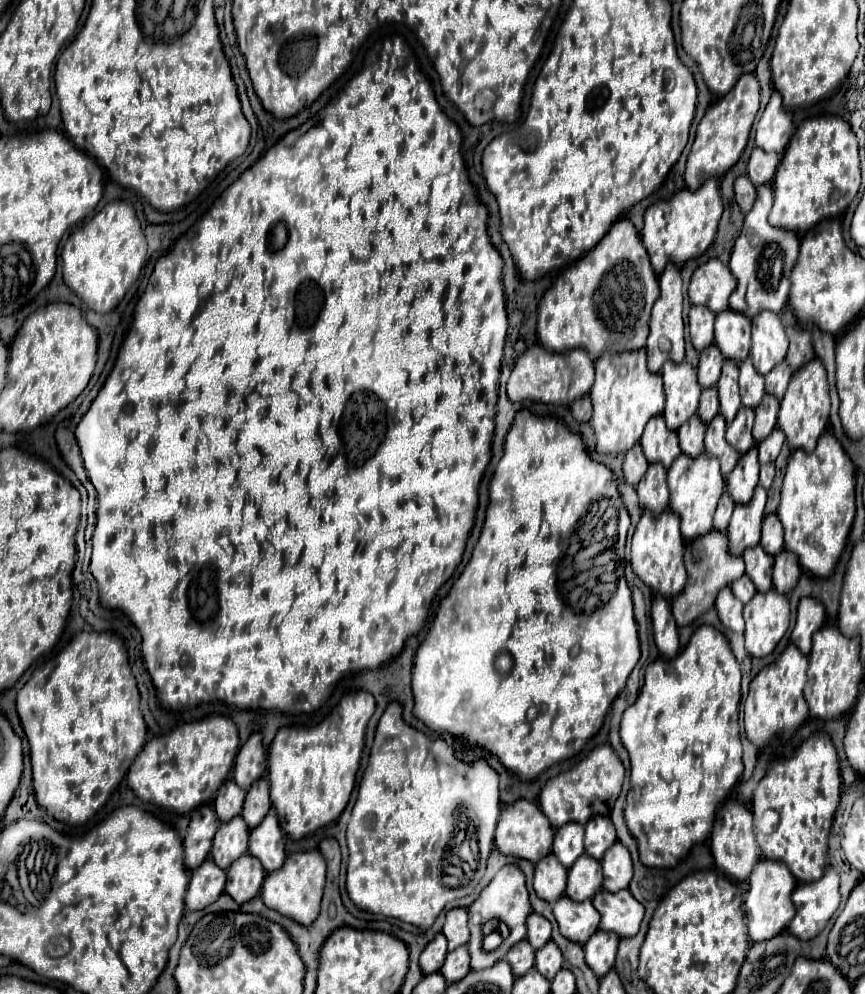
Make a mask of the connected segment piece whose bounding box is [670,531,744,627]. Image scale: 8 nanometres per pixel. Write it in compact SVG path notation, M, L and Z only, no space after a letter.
M710 531L708 535L698 537L692 543L688 543L686 553L684 553L684 565L688 571L686 589L682 591L682 595L674 597L670 603L678 627L690 625L698 615L712 609L718 591L744 575L742 557L734 557L726 551L726 533L718 533L718 531Z

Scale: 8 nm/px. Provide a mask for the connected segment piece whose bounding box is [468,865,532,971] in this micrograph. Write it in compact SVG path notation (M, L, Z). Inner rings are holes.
M506 865L506 867L502 867L502 869L496 873L496 877L490 881L490 885L480 893L480 897L468 907L468 917L470 917L468 927L470 927L470 931L472 931L472 937L470 937L470 941L468 941L468 951L470 951L470 957L472 957L472 969L474 969L474 971L488 969L488 967L492 967L494 963L502 961L502 959L506 957L508 949L510 949L514 943L518 943L518 941L522 941L522 939L526 937L526 919L528 919L530 913L532 913L532 907L530 907L530 901L528 901L528 891L526 891L524 873L522 873L516 865ZM490 919L500 919L500 921L504 921L504 923L508 925L508 929L510 929L508 939L506 939L496 951L492 951L492 953L488 953L488 951L482 949L482 925L484 925L486 921L490 921Z

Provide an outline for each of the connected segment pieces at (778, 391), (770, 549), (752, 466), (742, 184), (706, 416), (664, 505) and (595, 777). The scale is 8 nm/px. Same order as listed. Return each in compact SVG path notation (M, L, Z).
M782 361L780 367L776 367L774 371L770 371L766 375L766 393L774 395L776 399L782 399L782 395L786 393L786 387L790 383L790 377L792 377L792 371Z
M766 515L764 523L762 523L760 545L768 555L776 557L784 549L782 535L784 535L784 531L782 531L782 523L778 521L778 517L776 515Z
M752 447L750 453L740 457L738 465L726 479L728 493L734 499L734 503L750 503L754 495L754 489L758 485L758 471L760 471L756 455L758 455L756 447Z
M740 175L734 183L734 189L736 189L736 201L738 201L742 213L748 213L756 199L756 187L750 183L748 175Z
M716 387L704 389L700 395L700 405L698 405L698 417L702 423L710 423L718 415L718 391Z
M660 463L648 467L644 479L636 485L638 501L644 511L650 511L654 517L668 509L668 483L666 469Z
M600 745L594 751L590 751L588 757L582 759L574 769L550 779L540 793L538 805L542 813L548 817L548 821L552 823L552 827L562 827L570 821L586 825L596 815L604 815L604 817L610 815L622 791L622 781L624 781L624 767L618 755L610 745Z

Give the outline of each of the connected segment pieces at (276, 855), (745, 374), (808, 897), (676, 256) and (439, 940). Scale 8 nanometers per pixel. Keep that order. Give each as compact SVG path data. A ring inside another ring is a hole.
M270 811L270 815L266 815L266 819L254 829L250 831L250 855L256 857L266 873L278 871L286 859L284 853L284 833L280 829L278 817L274 815L274 811Z
M750 357L740 365L740 395L742 405L754 409L764 397L764 377L754 371Z
M828 867L818 883L800 883L792 893L796 915L788 925L788 931L798 939L814 939L822 933L830 917L840 905L840 877Z
M708 179L698 191L682 189L666 203L654 203L644 213L642 243L650 255L656 275L664 271L668 263L682 267L686 261L700 257L712 245L718 221L722 217L722 199L716 179Z
M438 933L428 945L426 949L422 951L420 955L420 967L424 971L424 975L430 975L430 973L436 973L440 971L440 967L444 965L444 959L446 959L446 937L442 933Z

